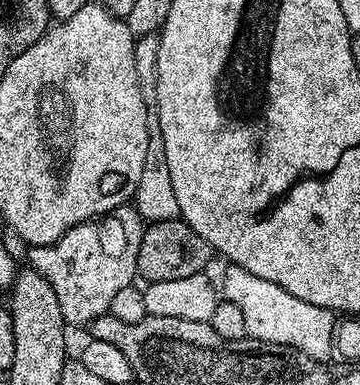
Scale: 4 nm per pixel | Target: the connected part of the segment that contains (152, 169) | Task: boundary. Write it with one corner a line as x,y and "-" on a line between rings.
144,33
135,40
136,83
140,87
140,99
144,99
144,115
148,115
148,155
144,155
144,172
140,175
140,183
134,192
132,204
146,223
177,221
180,217
180,203
176,203
172,175
168,175
168,159
164,159
164,143
160,135
160,111
156,107
156,63
159,55
158,33

